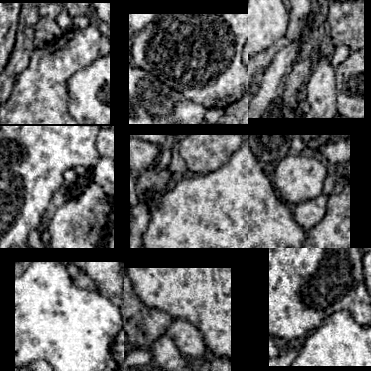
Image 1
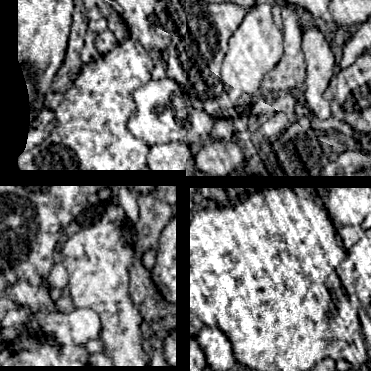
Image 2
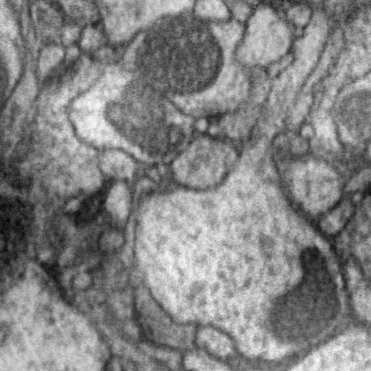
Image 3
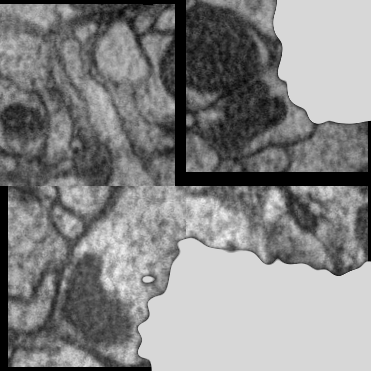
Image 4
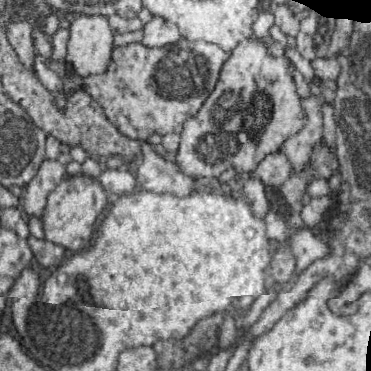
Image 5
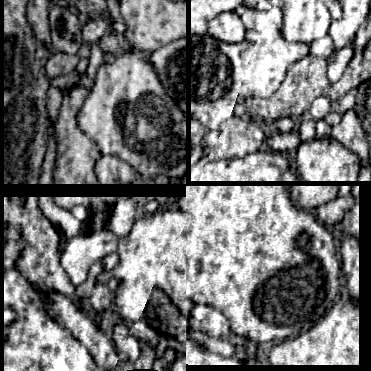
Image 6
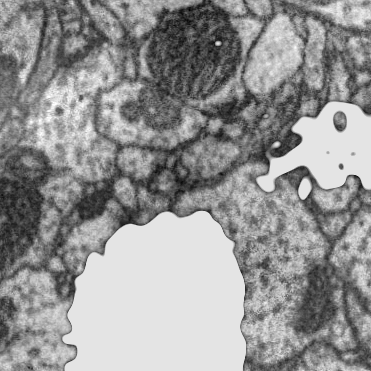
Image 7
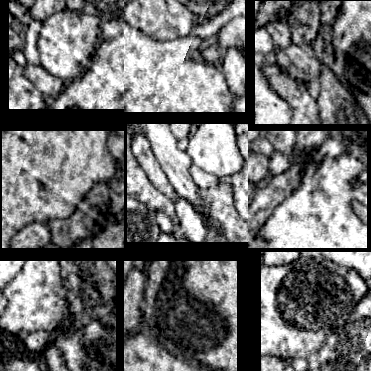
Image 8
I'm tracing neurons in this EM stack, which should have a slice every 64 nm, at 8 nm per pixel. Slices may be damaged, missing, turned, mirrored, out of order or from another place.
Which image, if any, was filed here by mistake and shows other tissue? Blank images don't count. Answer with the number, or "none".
none

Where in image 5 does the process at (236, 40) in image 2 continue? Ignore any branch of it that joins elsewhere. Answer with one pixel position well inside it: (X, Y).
(89, 52)

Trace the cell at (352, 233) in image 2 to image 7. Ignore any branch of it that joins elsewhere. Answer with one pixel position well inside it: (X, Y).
(333, 225)

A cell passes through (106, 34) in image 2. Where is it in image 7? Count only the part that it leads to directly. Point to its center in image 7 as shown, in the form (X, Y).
(74, 46)

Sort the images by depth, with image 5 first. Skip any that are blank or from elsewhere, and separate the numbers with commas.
5, 6, 8, 3, 4, 1, 7, 2

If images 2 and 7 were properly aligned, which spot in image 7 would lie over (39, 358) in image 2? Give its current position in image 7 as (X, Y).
(39, 349)

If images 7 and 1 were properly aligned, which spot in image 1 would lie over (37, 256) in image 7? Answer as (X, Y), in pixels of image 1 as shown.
(22, 241)

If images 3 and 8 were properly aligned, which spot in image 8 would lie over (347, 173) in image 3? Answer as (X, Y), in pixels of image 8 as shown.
(29, 34)

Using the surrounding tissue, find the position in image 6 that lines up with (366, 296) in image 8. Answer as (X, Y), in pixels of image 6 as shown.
(143, 72)

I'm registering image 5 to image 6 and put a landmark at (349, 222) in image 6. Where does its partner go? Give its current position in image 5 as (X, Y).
(30, 260)

